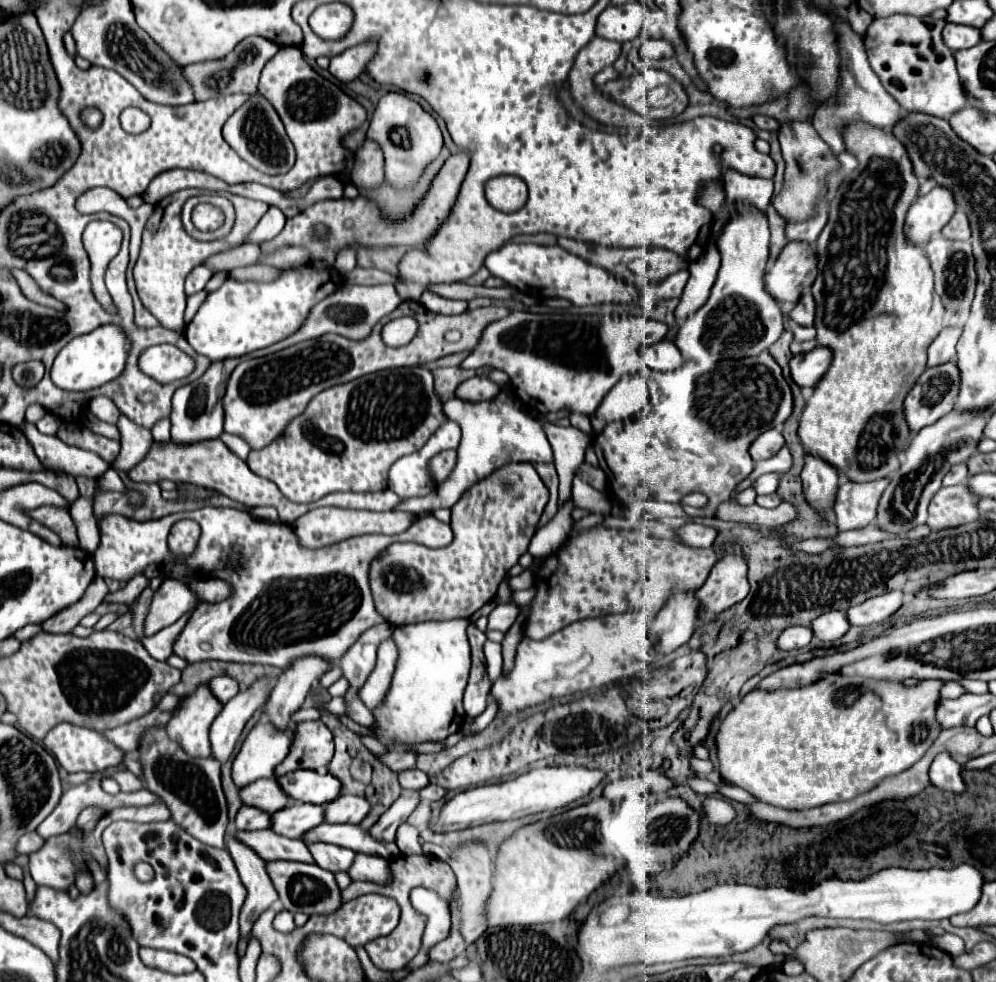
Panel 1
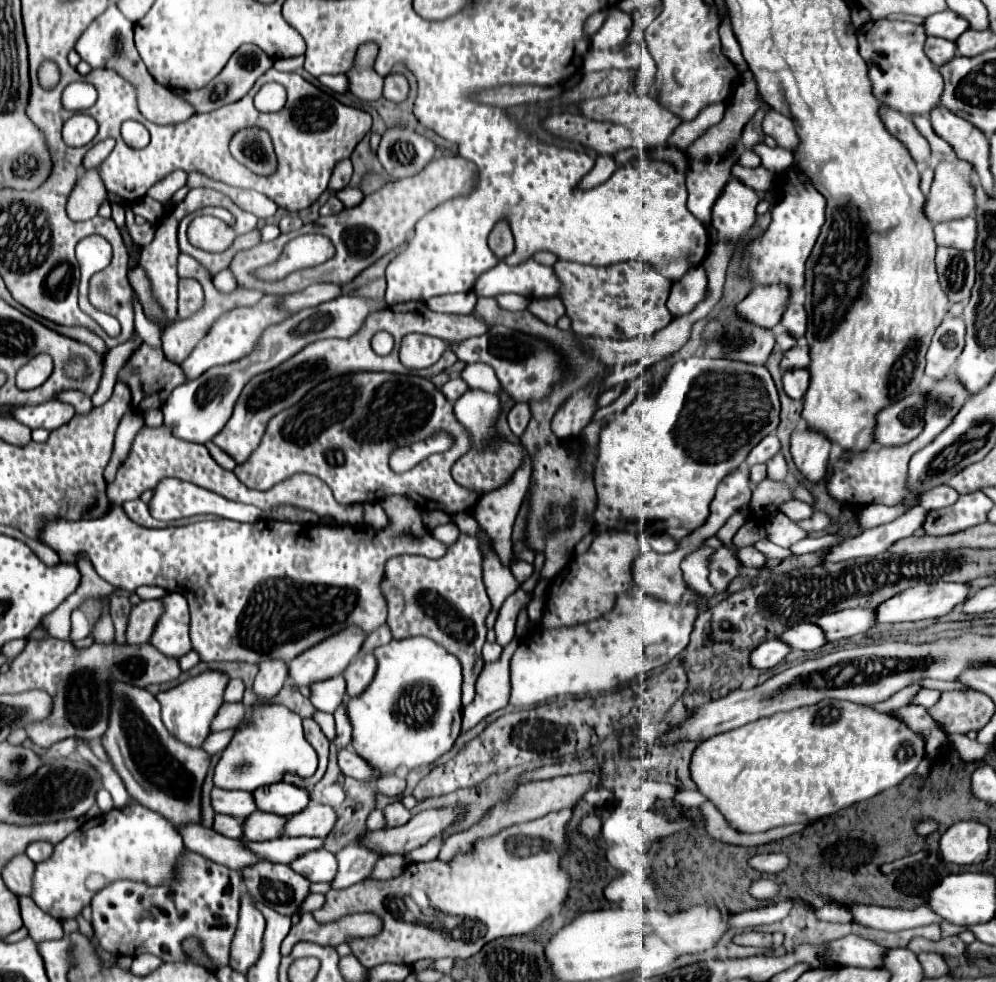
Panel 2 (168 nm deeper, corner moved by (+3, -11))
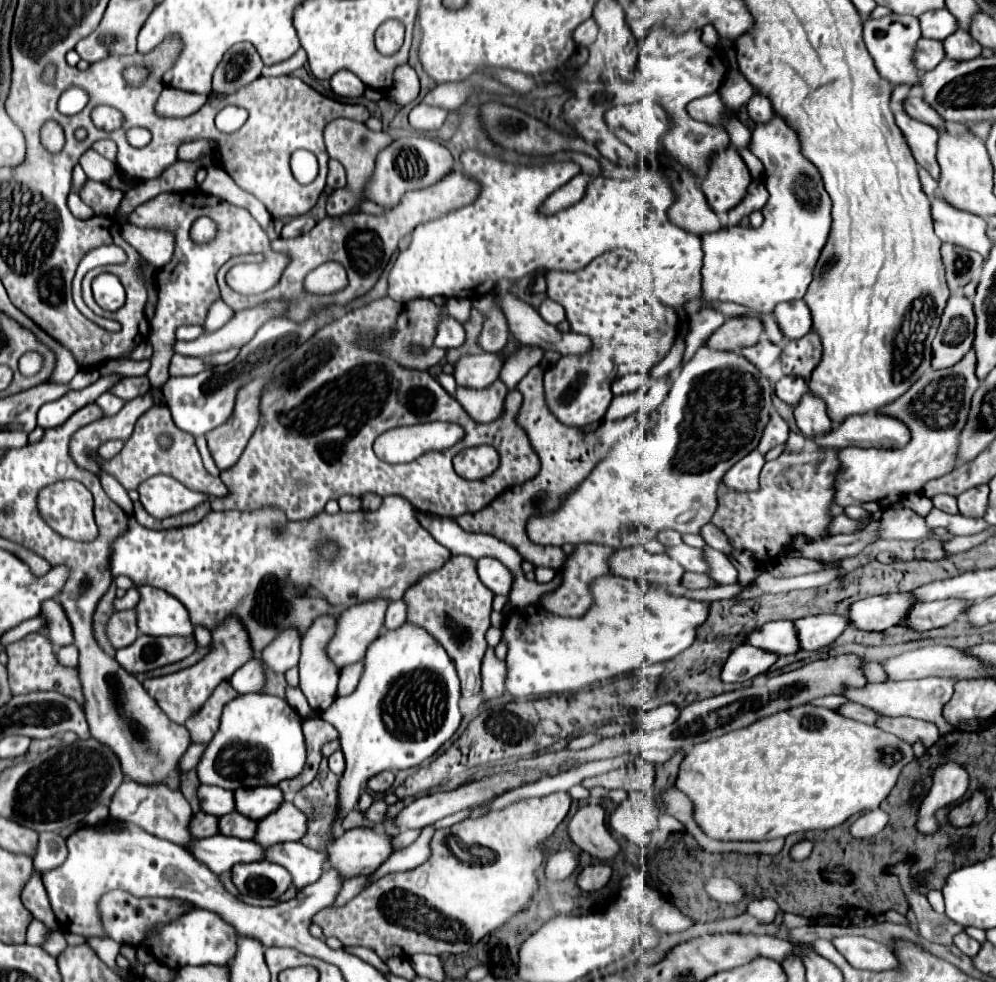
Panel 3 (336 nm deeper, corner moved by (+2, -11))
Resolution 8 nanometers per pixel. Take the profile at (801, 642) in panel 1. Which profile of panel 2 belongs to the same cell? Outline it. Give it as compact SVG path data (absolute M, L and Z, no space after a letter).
M770 639L764 641L762 645L758 645L756 649L752 649L750 653L750 667L752 669L772 669L774 665L778 665L786 655L790 653L790 647L778 639Z

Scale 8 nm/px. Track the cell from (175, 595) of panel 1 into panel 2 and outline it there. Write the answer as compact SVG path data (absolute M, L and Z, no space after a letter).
M156 599L154 601L140 601L138 605L134 605L134 609L130 611L128 627L126 627L126 643L130 643L130 645L148 643L162 611L164 611L164 607Z

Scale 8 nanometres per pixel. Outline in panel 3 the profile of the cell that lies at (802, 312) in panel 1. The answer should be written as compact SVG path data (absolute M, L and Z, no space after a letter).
M803 299L777 305L775 315L777 315L777 323L781 331L789 339L805 337L811 331L811 313Z

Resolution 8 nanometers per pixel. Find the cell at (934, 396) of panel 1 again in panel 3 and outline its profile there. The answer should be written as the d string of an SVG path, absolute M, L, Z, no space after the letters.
M881 411L847 417L831 433L813 439L819 447L885 447L901 449L911 441L911 431L903 421Z

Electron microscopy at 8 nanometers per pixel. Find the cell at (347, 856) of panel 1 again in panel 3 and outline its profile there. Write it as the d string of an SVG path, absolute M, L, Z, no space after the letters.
M297 841L273 845L271 849L267 849L267 861L283 865L291 873L293 885L301 889L303 885L319 881L327 865L327 853L309 849Z

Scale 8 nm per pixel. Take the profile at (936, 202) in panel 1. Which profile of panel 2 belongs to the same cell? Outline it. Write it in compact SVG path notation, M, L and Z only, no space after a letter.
M940 161L936 165L934 183L926 197L926 217L932 223L952 221L974 215L974 169L968 161Z

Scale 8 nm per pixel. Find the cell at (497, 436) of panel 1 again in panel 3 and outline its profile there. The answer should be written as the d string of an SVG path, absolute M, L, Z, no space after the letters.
M493 353L467 355L455 365L455 381L459 387L467 389L487 389L493 385L501 371L501 359Z

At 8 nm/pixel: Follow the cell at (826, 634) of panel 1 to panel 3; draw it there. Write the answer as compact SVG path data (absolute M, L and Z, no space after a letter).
M771 621L771 623L755 629L755 633L751 633L747 643L767 649L777 655L797 653L801 649L799 637L797 637L797 627L793 621Z

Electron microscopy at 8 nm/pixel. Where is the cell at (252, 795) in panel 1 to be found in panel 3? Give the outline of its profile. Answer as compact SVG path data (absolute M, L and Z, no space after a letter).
M201 785L197 793L199 793L201 809L209 815L223 817L223 815L235 811L233 791L227 791L223 787L215 787L215 785Z

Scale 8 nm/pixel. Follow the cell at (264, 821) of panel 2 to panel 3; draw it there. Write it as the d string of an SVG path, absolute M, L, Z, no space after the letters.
M235 811L235 813L229 813L227 817L219 819L219 829L223 835L233 835L239 839L251 839L257 833L257 821Z

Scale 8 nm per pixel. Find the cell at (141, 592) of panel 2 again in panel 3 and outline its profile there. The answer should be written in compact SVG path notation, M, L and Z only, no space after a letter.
M131 587L131 589L127 591L125 597L115 599L115 607L117 607L117 611L121 611L121 609L133 609L137 603L139 603L139 591L137 591L135 587Z

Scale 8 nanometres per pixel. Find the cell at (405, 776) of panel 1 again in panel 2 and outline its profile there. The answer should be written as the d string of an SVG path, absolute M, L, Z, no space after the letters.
M384 775L384 777L378 777L378 793L384 793L384 795L402 795L406 783L404 779L396 777L396 775Z

